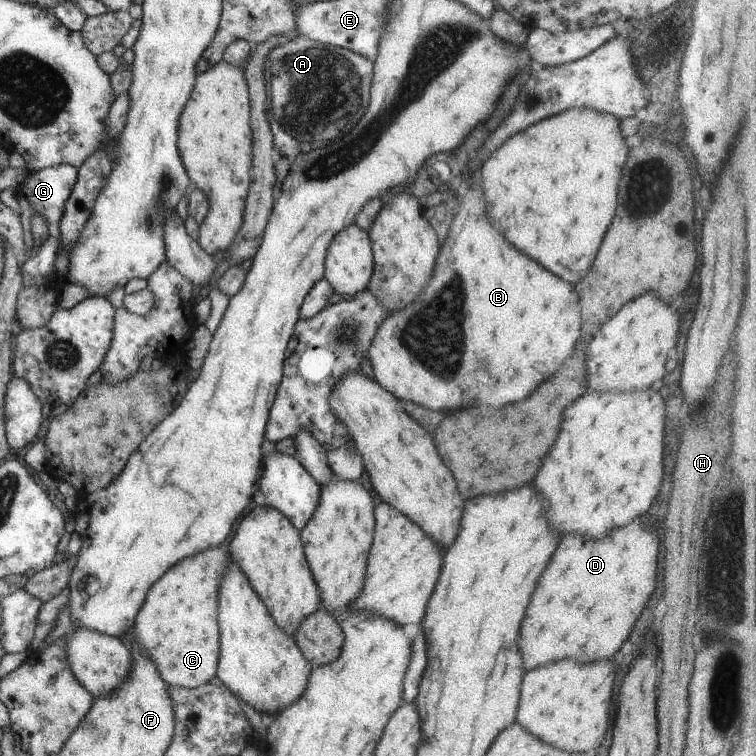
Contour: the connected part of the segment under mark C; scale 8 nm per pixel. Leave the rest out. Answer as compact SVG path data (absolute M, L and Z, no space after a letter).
M209 547L173 563L147 589L131 634L168 686L192 689L216 676L218 584L229 562L227 551Z

